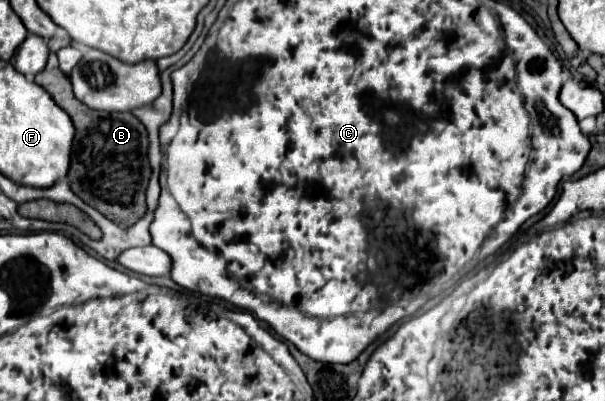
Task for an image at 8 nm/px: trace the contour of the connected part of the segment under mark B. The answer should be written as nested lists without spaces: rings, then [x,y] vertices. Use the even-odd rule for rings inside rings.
[[[55,54],[49,56],[47,66],[35,76],[35,82],[43,86],[73,120],[75,136],[71,148],[71,168],[67,172],[71,190],[119,226],[139,220],[145,212],[145,188],[149,182],[139,180],[139,176],[151,176],[145,126],[131,112],[95,112],[81,104],[73,94],[67,74],[61,72]]]

